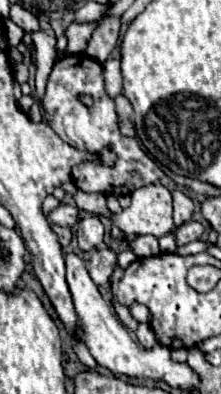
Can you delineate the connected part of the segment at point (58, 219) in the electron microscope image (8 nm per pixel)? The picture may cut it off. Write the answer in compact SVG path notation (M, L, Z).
M58 206L52 210L48 216L48 222L58 224L58 226L74 226L78 222L78 208L76 206Z

